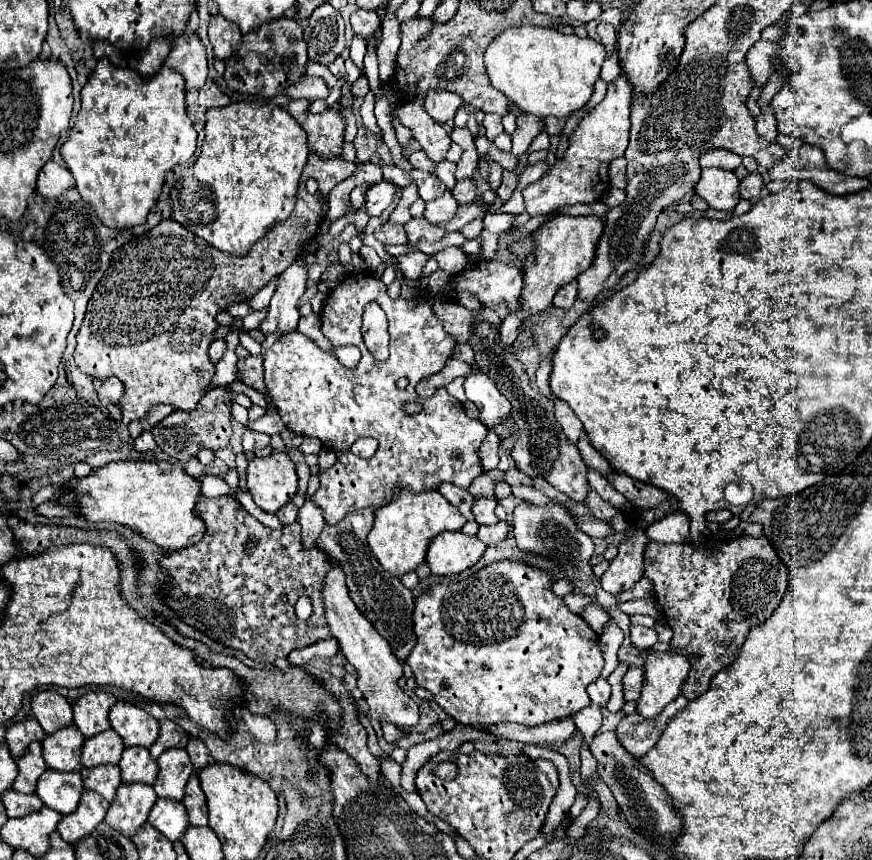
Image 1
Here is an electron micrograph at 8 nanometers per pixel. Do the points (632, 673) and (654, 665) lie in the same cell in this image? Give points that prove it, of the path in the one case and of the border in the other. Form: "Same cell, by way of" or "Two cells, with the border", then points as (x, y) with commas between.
Two cells, with the border (636, 702), (639, 700), (641, 694), (641, 687), (643, 686), (643, 666)

